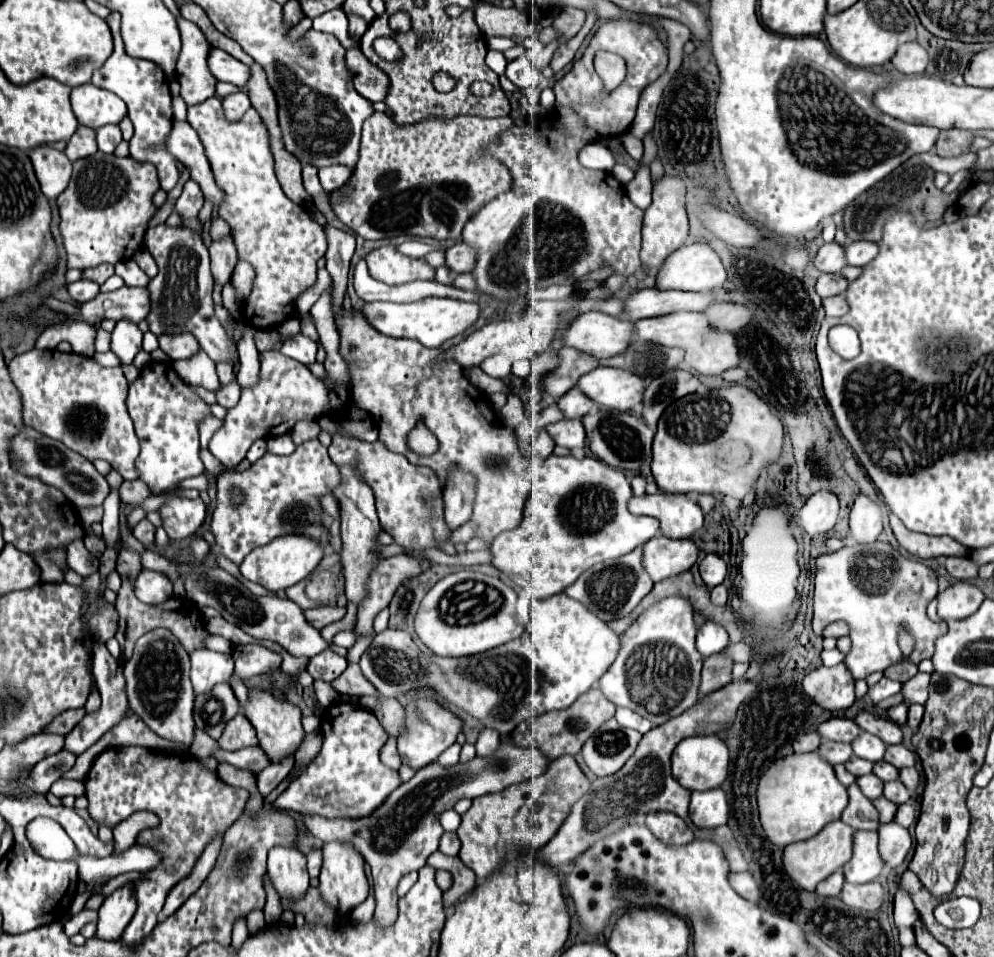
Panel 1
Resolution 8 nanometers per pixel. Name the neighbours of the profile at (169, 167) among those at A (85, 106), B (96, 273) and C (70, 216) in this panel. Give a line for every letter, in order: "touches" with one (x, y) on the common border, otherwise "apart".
A: touches (114, 94)
B: apart
C: touches (152, 164)

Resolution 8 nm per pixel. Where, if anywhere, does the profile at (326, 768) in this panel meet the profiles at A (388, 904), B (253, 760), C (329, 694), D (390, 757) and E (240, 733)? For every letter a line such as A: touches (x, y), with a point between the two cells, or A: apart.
A: touches (354, 817)
B: apart
C: touches (331, 704)
D: touches (381, 760)
E: apart

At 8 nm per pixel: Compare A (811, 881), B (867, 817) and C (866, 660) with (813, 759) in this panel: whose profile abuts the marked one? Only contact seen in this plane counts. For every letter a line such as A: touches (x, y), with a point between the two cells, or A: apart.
A: touches (811, 836)
B: touches (846, 805)
C: apart

